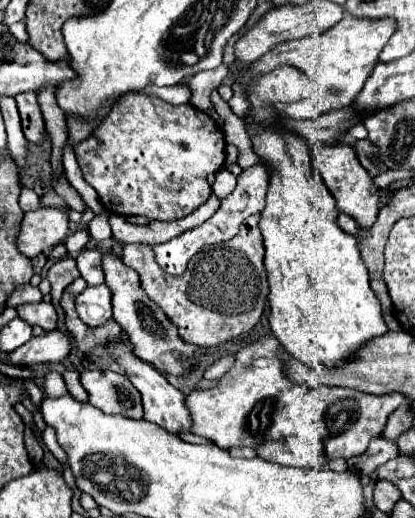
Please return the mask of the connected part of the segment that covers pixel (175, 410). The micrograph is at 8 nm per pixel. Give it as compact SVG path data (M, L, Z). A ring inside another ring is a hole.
M123 334L123 340L117 346L109 346L107 352L117 358L117 362L125 368L125 376L135 384L135 388L141 392L143 398L143 410L145 410L145 420L161 424L167 432L171 434L181 434L181 432L191 432L191 412L185 404L185 394L171 386L161 372L157 372L151 364L139 360L133 354L133 344L129 342L127 334Z

